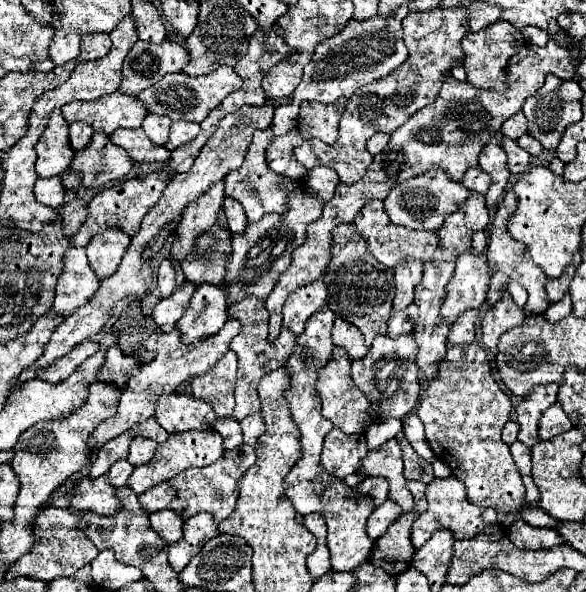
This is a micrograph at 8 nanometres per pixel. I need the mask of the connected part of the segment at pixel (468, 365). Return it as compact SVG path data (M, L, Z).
M471 343L471 345L455 345L447 349L445 361L439 365L437 377L427 385L427 389L423 389L421 401L415 413L425 425L425 437L435 457L445 461L451 467L453 475L465 483L467 499L473 505L493 507L495 511L519 515L525 507L529 507L529 503L525 501L525 485L511 457L509 445L503 443L501 439L501 429L511 419L511 411L513 411L513 405L509 397L499 389L499 385L491 375L487 353L477 343Z

